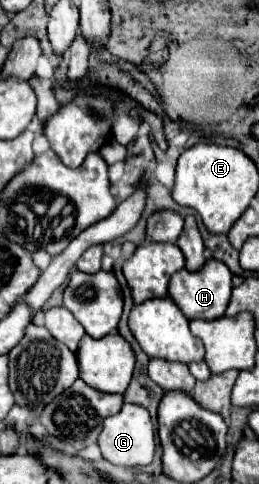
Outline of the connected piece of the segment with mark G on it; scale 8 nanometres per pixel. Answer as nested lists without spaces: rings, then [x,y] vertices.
[[[124,404],[122,410],[114,416],[108,416],[104,420],[104,428],[98,436],[98,446],[102,450],[102,456],[116,464],[116,466],[146,466],[154,458],[156,442],[154,442],[154,426],[150,422],[150,414],[146,408],[140,408],[136,404]]]

